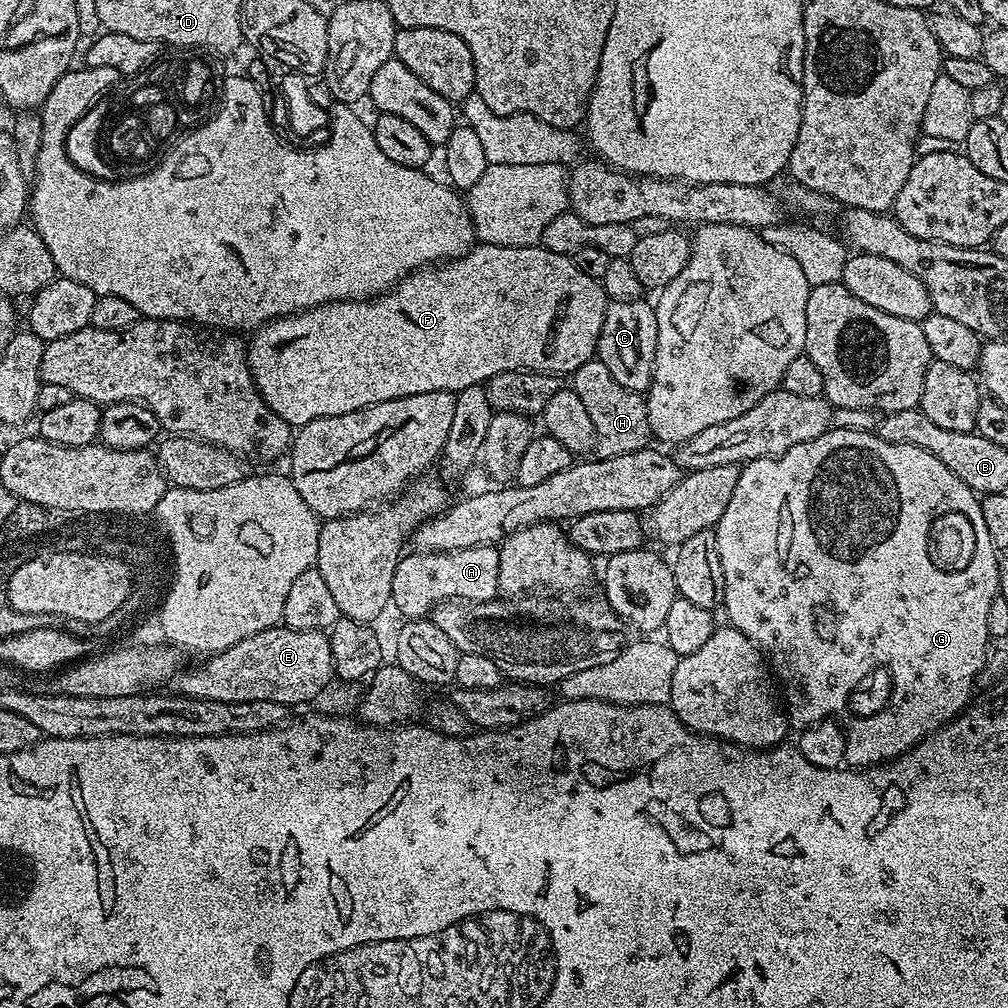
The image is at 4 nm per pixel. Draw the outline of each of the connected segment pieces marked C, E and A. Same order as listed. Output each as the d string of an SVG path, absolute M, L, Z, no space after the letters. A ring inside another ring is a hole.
M644 298L613 300L602 318L602 334L598 338L596 356L610 370L614 382L631 392L647 393L652 385L654 358L658 346L658 322L656 309Z
M277 626L267 628L250 638L242 638L225 652L207 657L205 664L181 671L179 695L210 702L282 702L289 706L306 705L334 679L335 664L331 642L324 632L294 630Z
M482 544L453 552L410 552L397 560L394 582L390 582L391 607L396 607L404 618L418 620L427 617L436 605L445 600L475 602L497 599L499 547Z

